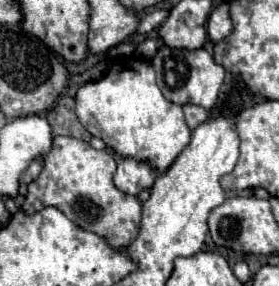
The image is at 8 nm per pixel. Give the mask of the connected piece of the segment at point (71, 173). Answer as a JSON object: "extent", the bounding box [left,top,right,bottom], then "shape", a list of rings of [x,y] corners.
{"extent":[22,136,142,248],"shape":[[[56,136],[52,150],[44,158],[44,168],[22,202],[24,214],[36,214],[46,206],[58,208],[82,230],[100,234],[112,248],[126,248],[138,232],[142,202],[136,196],[120,192],[112,182],[114,156],[106,150],[94,150],[88,142],[72,136]]]}

